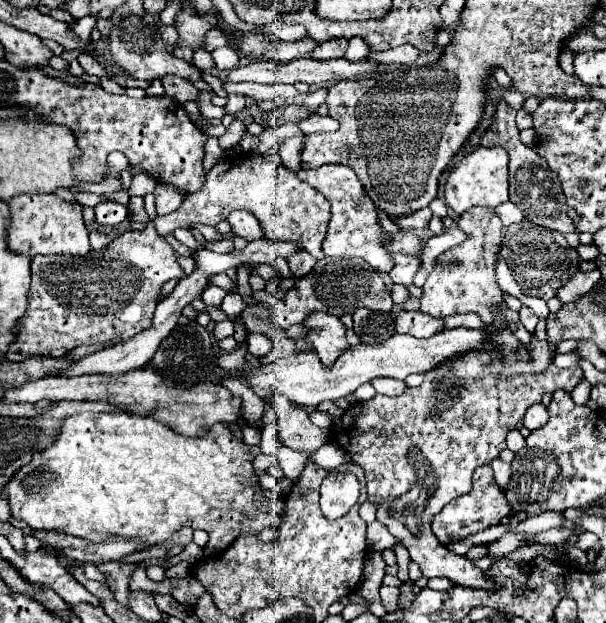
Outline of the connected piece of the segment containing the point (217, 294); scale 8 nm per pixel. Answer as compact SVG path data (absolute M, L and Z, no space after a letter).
M208 285L208 289L202 293L202 301L206 303L206 305L216 305L216 307L220 307L220 303L227 295L227 291L216 286L216 285Z

